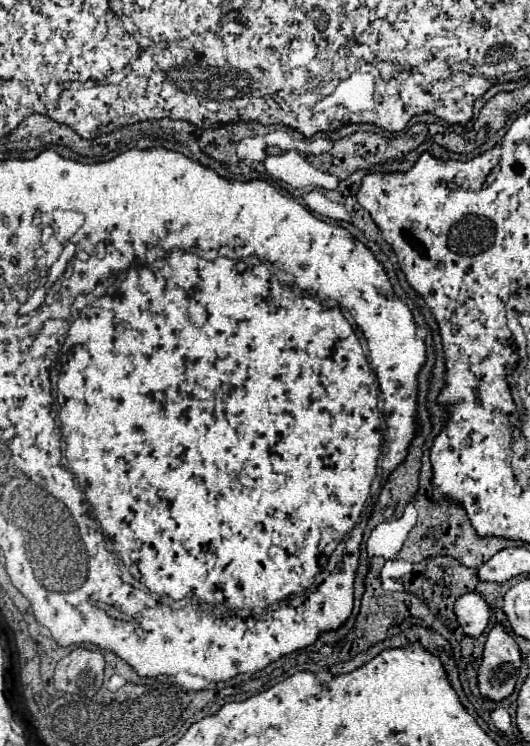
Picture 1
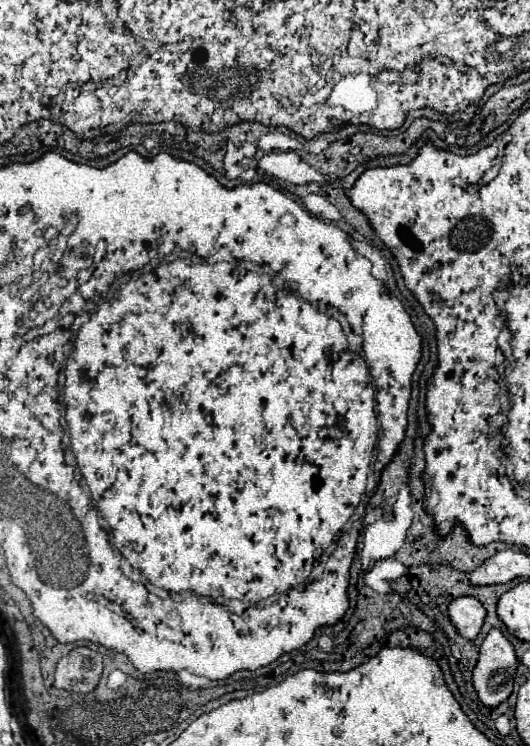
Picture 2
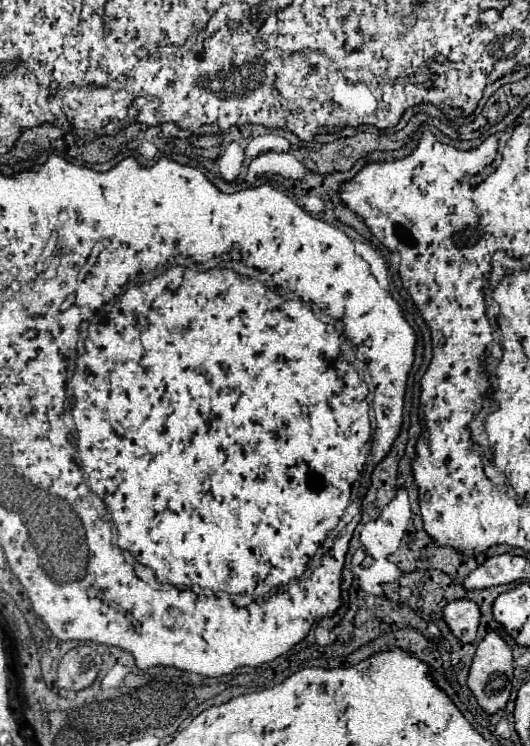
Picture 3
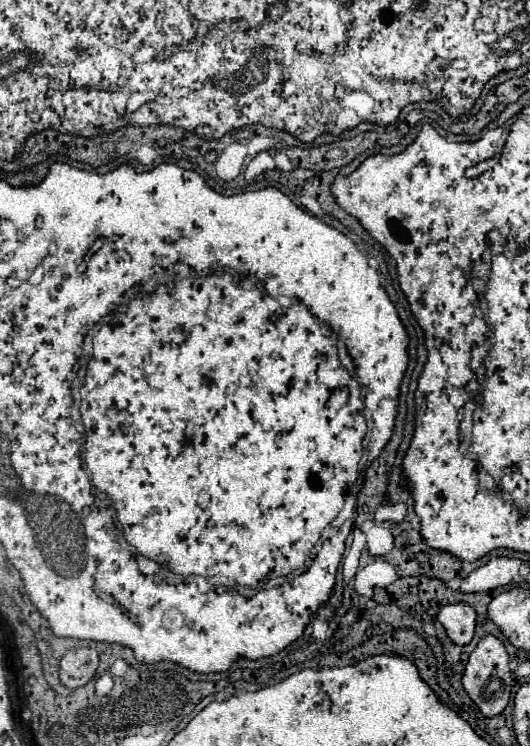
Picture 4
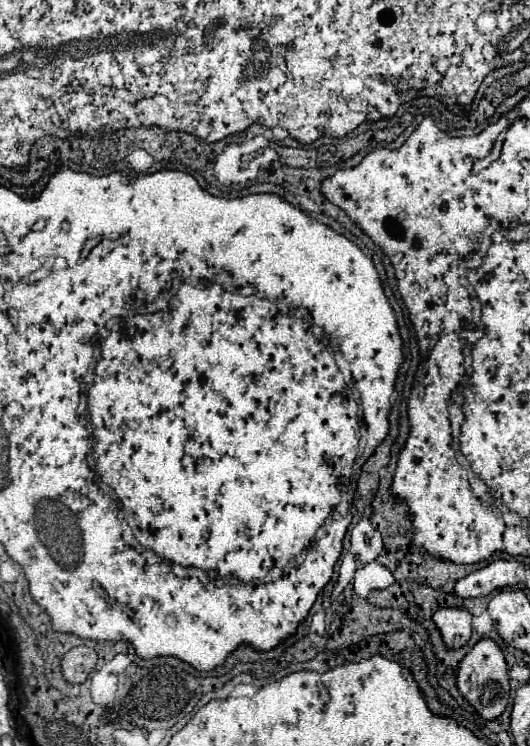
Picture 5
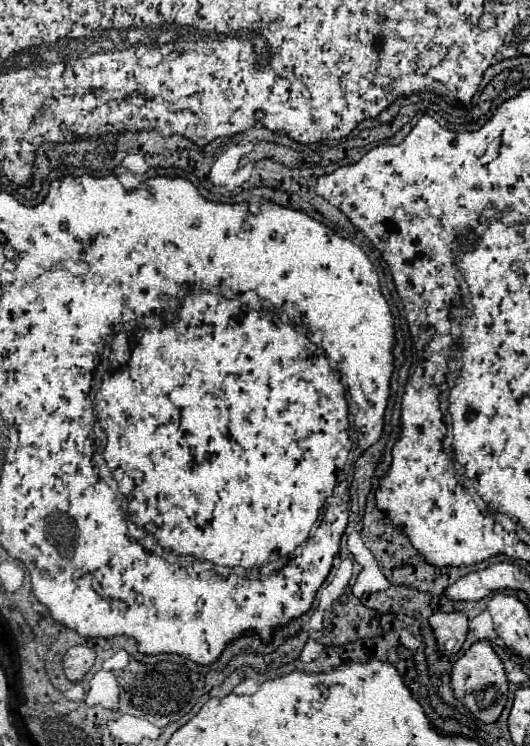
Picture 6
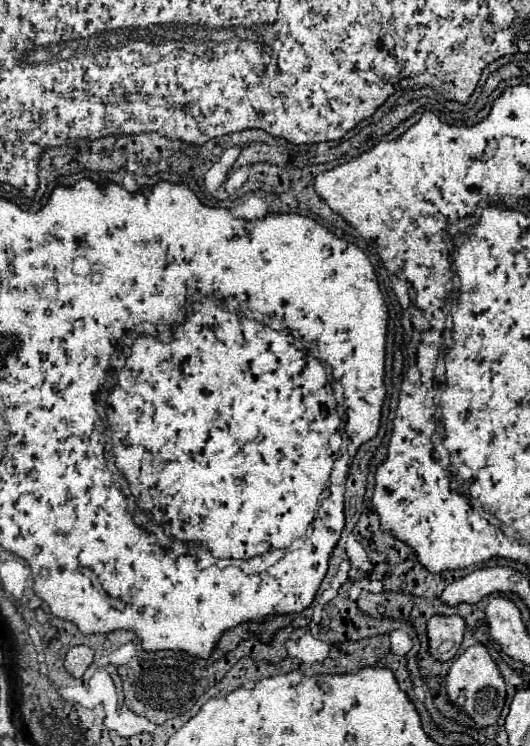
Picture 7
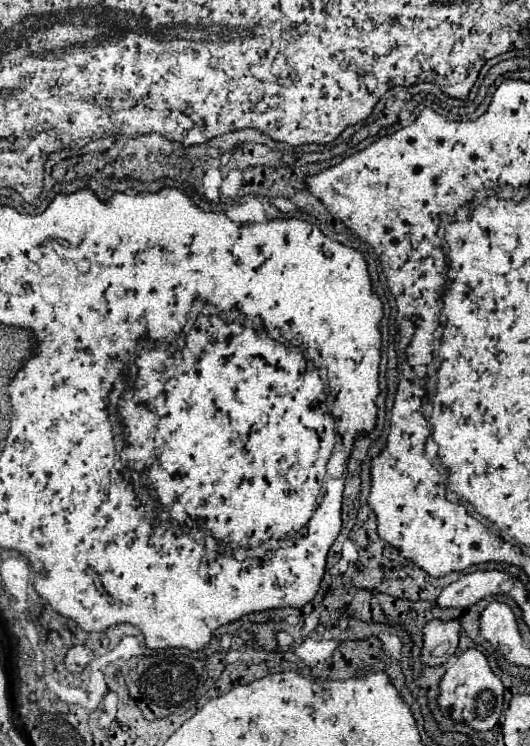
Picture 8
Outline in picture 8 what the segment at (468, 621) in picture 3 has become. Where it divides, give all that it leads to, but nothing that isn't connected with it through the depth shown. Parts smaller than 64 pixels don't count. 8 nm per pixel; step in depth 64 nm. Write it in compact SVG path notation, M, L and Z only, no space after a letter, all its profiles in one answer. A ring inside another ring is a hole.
M432 620L424 626L422 662L426 666L442 666L458 648L458 620Z

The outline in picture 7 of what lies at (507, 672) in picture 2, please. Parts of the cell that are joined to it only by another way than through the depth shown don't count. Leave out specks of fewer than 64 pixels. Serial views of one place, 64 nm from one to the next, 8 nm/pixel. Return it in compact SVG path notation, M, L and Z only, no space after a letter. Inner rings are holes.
M476 644L454 660L454 664L450 666L448 676L446 676L446 696L454 706L462 708L462 712L468 714L478 728L488 728L488 726L496 724L496 720L500 718L500 712L504 708L506 684L504 684L504 678L498 670L496 662L490 658L490 654L484 646Z

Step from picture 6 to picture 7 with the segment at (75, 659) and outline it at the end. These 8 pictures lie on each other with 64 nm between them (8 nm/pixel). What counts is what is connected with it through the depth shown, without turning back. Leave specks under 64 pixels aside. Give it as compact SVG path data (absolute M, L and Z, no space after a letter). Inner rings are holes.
M74 646L68 650L66 658L64 658L64 668L74 676L80 678L84 674L84 670L92 664L94 660L94 650L88 646Z

